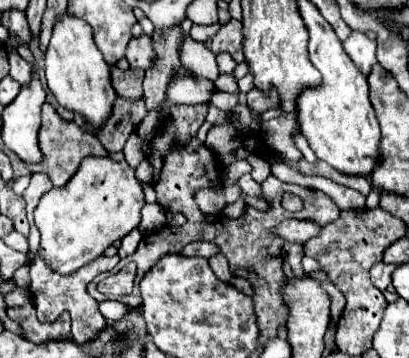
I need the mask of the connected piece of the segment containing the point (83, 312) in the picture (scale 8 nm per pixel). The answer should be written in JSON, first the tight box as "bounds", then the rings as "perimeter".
{"bounds":[30,256,120,342],"perimeter":[[[98,256],[90,264],[82,266],[78,272],[72,272],[72,276],[60,276],[52,268],[48,268],[40,258],[36,258],[30,264],[30,276],[32,276],[30,294],[32,294],[32,302],[38,310],[38,320],[40,322],[54,322],[64,310],[68,310],[72,314],[72,334],[74,334],[76,342],[84,342],[84,340],[92,338],[96,332],[100,332],[106,326],[106,318],[100,314],[98,302],[86,292],[86,286],[98,274],[112,270],[118,262],[120,262],[120,256],[112,256],[112,258]]]}

